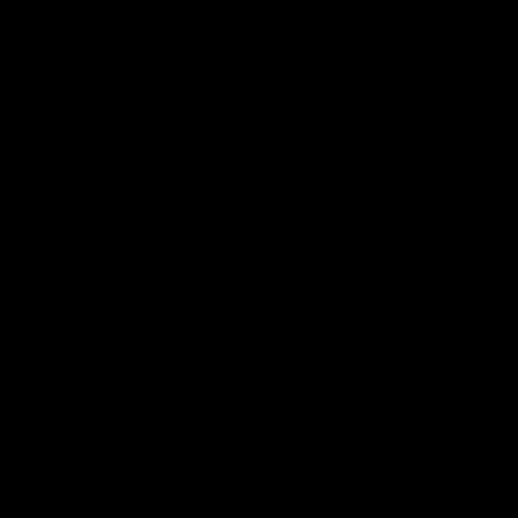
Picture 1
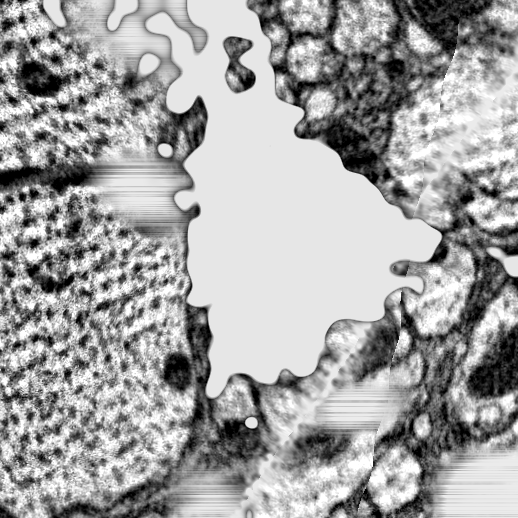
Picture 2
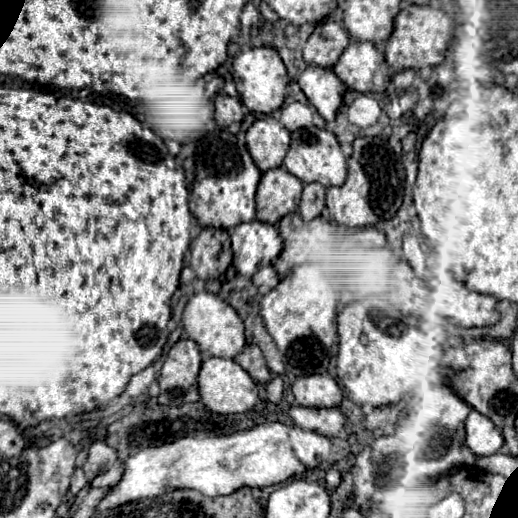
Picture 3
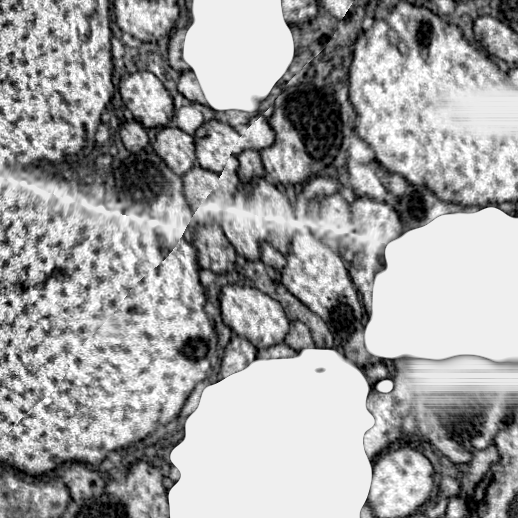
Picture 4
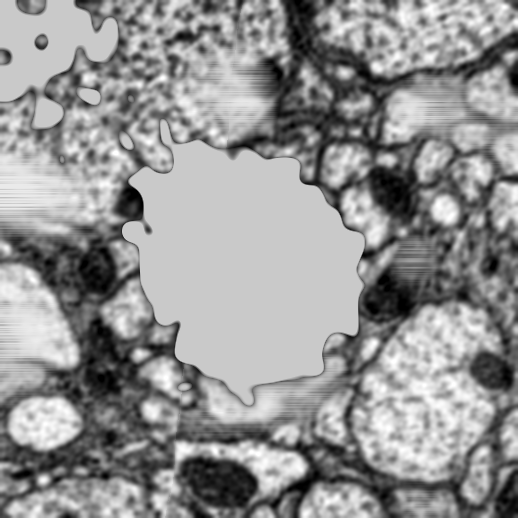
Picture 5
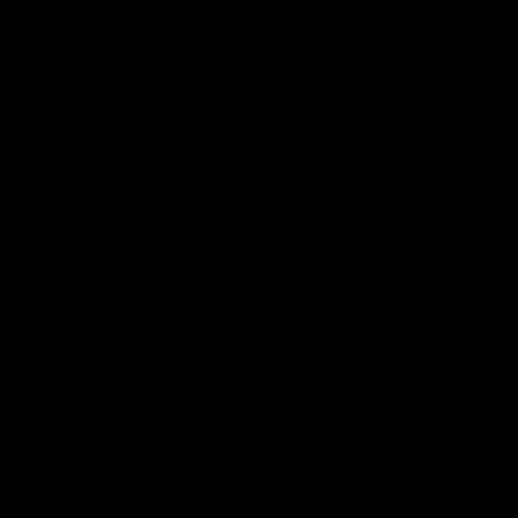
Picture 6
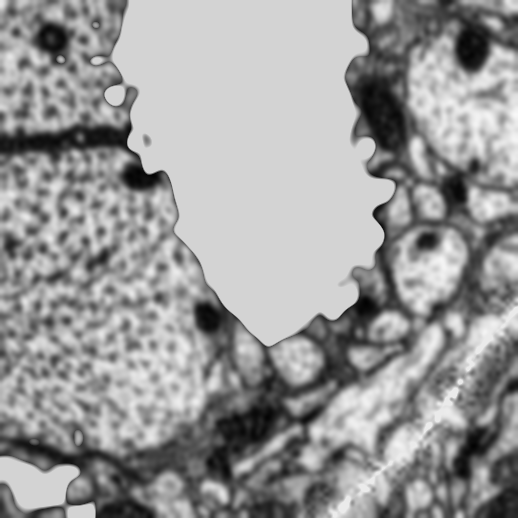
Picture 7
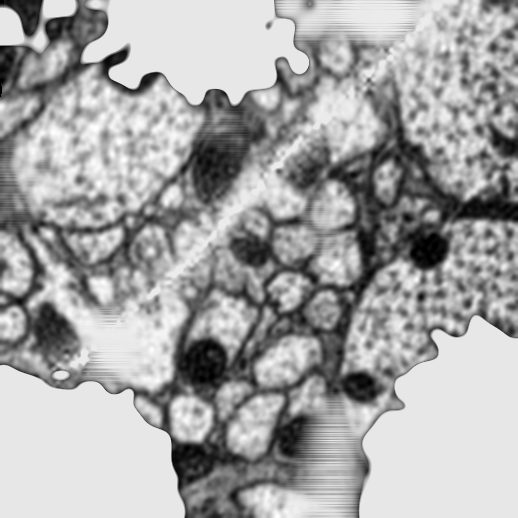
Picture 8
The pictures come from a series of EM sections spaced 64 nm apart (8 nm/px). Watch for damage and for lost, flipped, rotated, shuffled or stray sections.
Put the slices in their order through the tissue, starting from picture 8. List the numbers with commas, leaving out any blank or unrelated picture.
8, 5, 2, 3, 4, 7

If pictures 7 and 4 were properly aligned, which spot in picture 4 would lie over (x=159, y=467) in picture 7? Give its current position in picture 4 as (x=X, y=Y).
(x=130, y=459)

